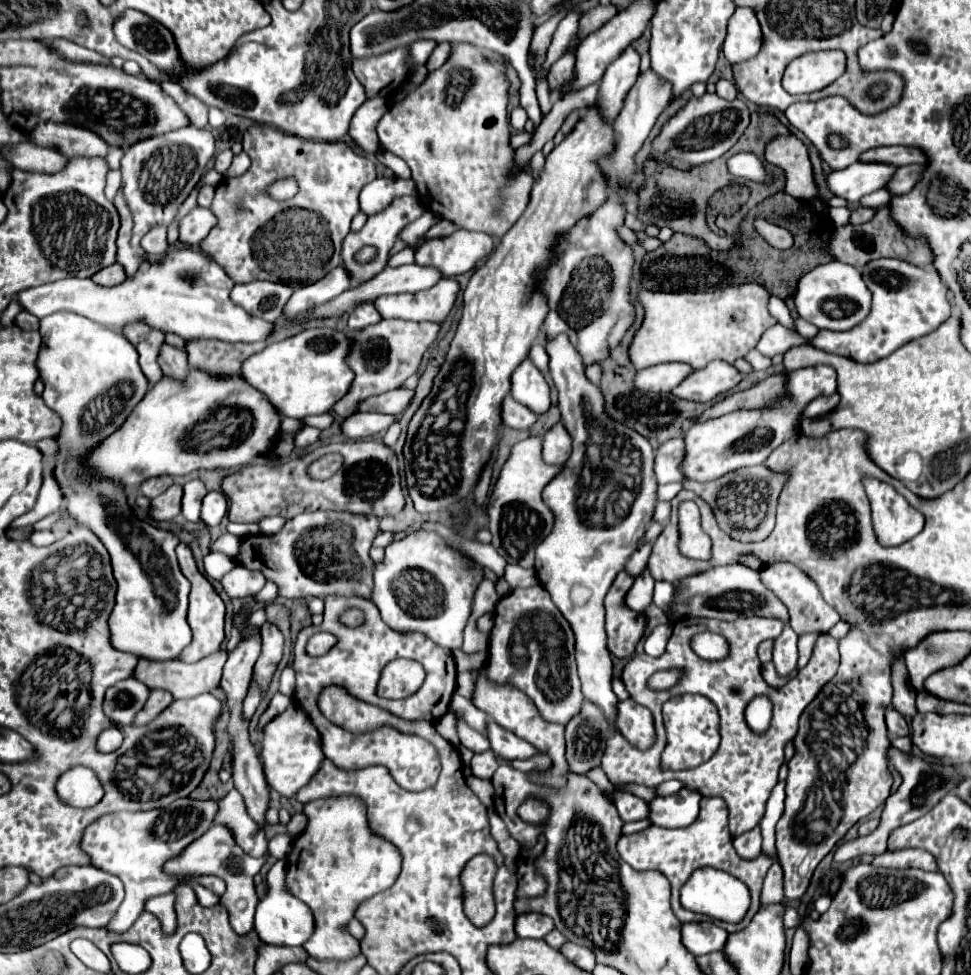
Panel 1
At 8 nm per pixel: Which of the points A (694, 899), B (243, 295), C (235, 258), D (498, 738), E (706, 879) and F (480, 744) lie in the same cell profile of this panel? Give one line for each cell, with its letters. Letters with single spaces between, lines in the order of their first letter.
A E
B
C
D
F

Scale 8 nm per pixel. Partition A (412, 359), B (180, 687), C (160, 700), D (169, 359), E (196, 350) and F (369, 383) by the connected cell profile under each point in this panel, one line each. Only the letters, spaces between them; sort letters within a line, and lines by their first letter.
A F
B
C
D
E

